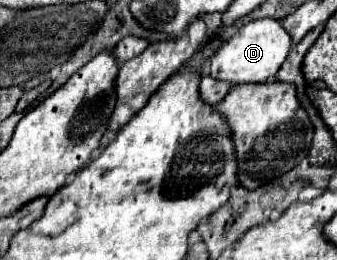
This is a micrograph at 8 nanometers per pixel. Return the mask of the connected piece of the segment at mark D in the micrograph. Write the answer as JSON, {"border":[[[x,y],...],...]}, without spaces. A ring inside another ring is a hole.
{"border":[[[259,18],[245,26],[239,26],[227,40],[223,40],[221,48],[211,58],[211,76],[229,80],[231,84],[243,84],[243,82],[267,82],[269,78],[275,78],[283,62],[287,60],[287,54],[291,50],[291,36],[281,26],[281,20],[277,18]]]}

